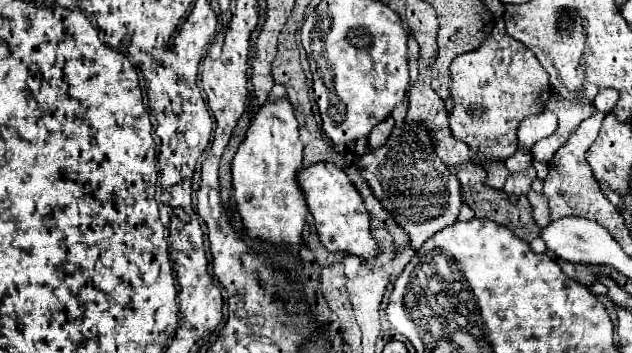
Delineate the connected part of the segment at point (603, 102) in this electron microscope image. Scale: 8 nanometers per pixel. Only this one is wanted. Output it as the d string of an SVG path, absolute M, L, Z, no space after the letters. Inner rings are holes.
M612 88L600 92L600 96L596 96L596 100L594 100L594 106L600 108L602 112L608 112L608 108L612 108L612 104L616 104L616 90L612 90Z

